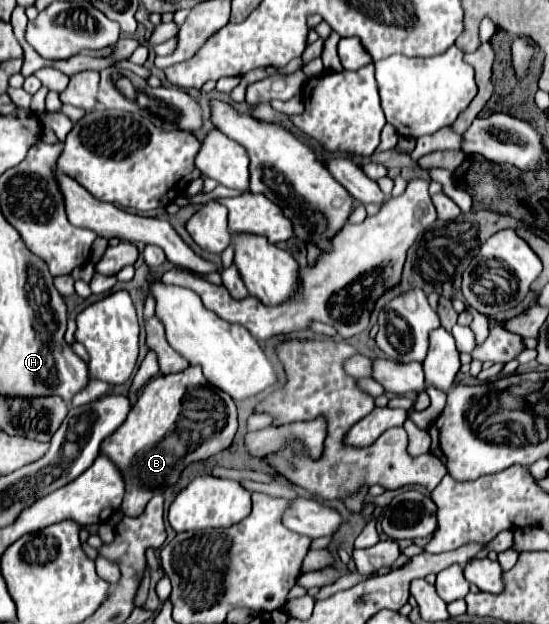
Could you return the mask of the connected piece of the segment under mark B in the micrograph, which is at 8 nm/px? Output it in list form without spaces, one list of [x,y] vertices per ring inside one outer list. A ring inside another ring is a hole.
[[[189,366],[177,374],[161,374],[151,378],[137,396],[137,402],[131,406],[131,412],[111,436],[101,444],[101,454],[105,454],[121,472],[125,482],[125,496],[119,510],[125,516],[139,516],[147,502],[163,492],[167,486],[173,486],[183,468],[191,462],[201,462],[217,452],[231,446],[237,432],[237,414],[235,408],[213,408],[215,394],[209,382],[205,380],[201,368]],[[197,388],[197,406],[185,406],[187,390]]]

